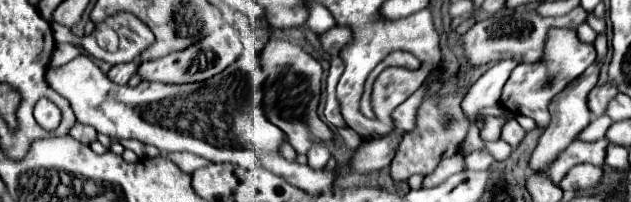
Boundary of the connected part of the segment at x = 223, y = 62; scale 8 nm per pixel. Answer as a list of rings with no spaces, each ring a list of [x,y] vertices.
[[[224,25],[222,29],[210,33],[208,37],[190,45],[184,51],[176,51],[176,53],[170,53],[166,57],[152,59],[152,61],[142,61],[138,65],[138,75],[144,81],[156,81],[156,83],[172,83],[172,85],[200,83],[200,81],[206,81],[206,79],[222,73],[240,55],[242,55],[242,41],[236,41],[236,31],[228,25]]]

